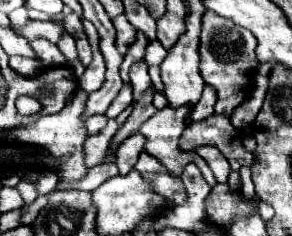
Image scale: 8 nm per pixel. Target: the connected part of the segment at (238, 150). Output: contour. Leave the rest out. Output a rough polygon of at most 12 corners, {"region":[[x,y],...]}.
{"region":[[211,114],[189,124],[181,150],[219,148],[235,172],[253,166],[229,116]]}

